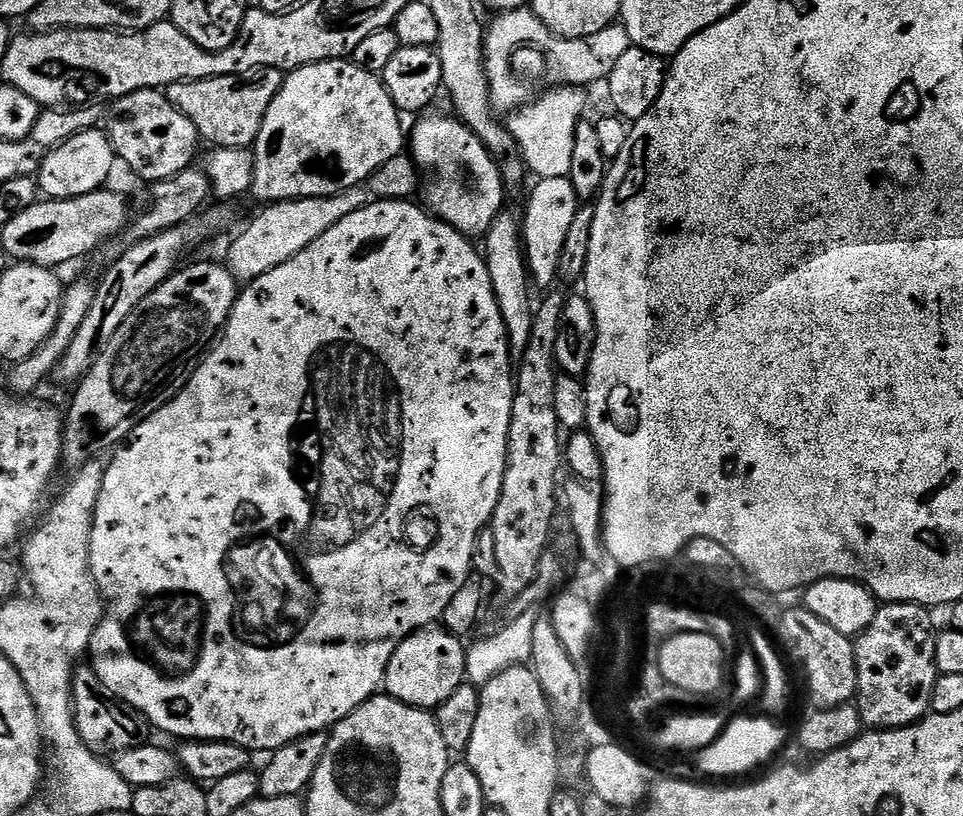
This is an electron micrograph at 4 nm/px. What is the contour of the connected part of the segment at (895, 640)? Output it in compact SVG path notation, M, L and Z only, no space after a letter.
M885 603L877 607L874 622L866 631L855 637L856 669L858 670L858 686L856 694L860 717L872 730L886 728L908 728L918 724L932 712L932 695L936 685L936 638L938 628L932 625L932 616L922 604Z

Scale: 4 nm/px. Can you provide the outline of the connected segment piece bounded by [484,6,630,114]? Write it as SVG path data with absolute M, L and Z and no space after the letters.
M528 6L504 10L493 16L496 17L493 18L492 25L488 24L484 33L484 66L488 72L492 107L500 114L515 112L529 99L529 85L522 82L512 71L512 56L525 42L543 52L547 71L557 72L560 75L559 83L564 86L589 86L588 84L594 83L595 80L607 81L608 75L618 63L618 58L622 58L622 54L626 54L630 47L626 30L620 22L598 34L566 40L553 36Z

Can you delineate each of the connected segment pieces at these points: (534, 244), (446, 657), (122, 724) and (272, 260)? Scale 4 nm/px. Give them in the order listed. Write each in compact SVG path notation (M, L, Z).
M568 177L537 179L532 193L528 196L528 205L522 212L522 239L524 254L528 262L528 274L533 285L557 283L559 277L559 259L562 258L566 236L574 218L582 208L580 196L574 190Z
M429 626L397 643L384 675L387 695L404 704L425 710L435 710L460 684L465 683L466 648L461 637L440 626Z
M90 666L77 667L72 674L72 709L76 719L76 729L78 734L82 734L82 742L86 742L86 746L90 751L95 752L101 758L115 758L121 752L141 748L142 745L153 739L154 732L148 719L134 706L130 706L119 700L114 694L110 694L110 690L106 690L106 686L100 684L98 674Z
M363 187L347 188L346 191L336 196L323 196L322 198L310 198L309 200L281 200L267 205L240 233L236 241L228 248L228 260L226 266L237 278L255 278L282 266L290 258L294 258L306 246L310 246L330 226L342 222L350 214L354 214L359 208L365 208L370 203L370 196Z

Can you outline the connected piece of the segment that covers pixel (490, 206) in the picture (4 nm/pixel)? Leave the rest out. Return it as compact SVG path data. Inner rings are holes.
M430 116L426 120L418 121L416 124L416 129L414 129L413 132L411 129L410 155L412 159L415 160L417 169L419 169L423 175L424 172L426 175L428 175L428 181L426 181L425 184L423 181L422 184L422 192L424 188L424 200L422 199L422 204L423 207L427 208L433 216L438 217L439 220L444 220L450 226L454 226L463 236L467 236L469 238L483 238L488 235L488 231L494 222L494 218L505 207L504 196L506 197L506 189L501 176L501 169L498 167L497 161L494 159L492 153L488 151L487 146L476 137L475 133L469 129L467 125L465 125L459 118L453 118L452 116L451 118L448 116Z

